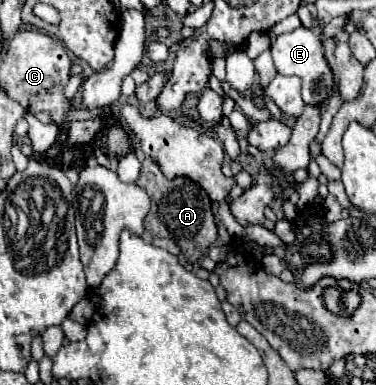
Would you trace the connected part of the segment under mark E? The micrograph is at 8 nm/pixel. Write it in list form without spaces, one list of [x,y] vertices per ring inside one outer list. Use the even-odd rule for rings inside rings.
[[[299,27],[299,29],[291,31],[291,33],[279,35],[277,41],[271,45],[271,53],[273,53],[277,73],[281,73],[281,75],[297,75],[301,79],[303,103],[305,105],[325,107],[325,103],[329,101],[329,97],[335,91],[335,79],[333,79],[331,67],[329,67],[329,63],[325,59],[321,39],[311,29]]]

